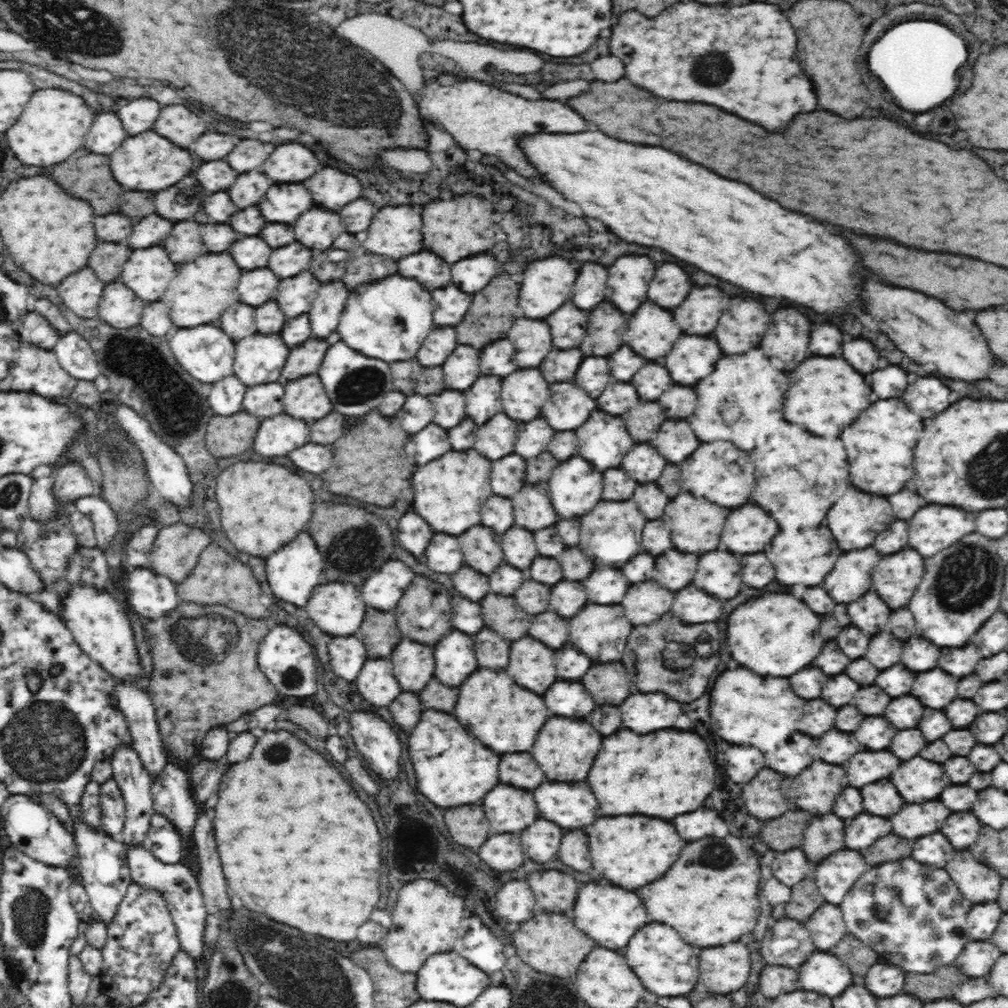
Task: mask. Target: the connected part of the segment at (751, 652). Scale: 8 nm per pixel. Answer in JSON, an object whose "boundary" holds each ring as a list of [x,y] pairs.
{"boundary":[[[764,594],[740,604],[728,620],[726,642],[730,656],[756,674],[792,676],[808,666],[820,650],[802,650],[804,642],[820,628],[820,618],[806,604],[790,594]]]}

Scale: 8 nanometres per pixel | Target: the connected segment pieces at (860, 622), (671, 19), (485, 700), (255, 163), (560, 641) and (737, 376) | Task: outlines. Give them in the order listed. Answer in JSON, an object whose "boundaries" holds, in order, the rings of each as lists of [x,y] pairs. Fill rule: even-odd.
{"boundaries":[[[[868,592],[858,598],[858,602],[852,602],[848,606],[848,614],[854,626],[870,634],[882,632],[890,620],[890,608],[878,598],[876,592]]],[[[686,2],[686,4],[678,4],[670,10],[664,10],[660,16],[656,18],[646,18],[638,12],[626,12],[620,16],[620,20],[616,22],[616,26],[612,28],[612,38],[610,38],[610,52],[616,54],[622,62],[624,62],[625,77],[632,84],[639,88],[644,88],[647,92],[662,96],[669,101],[680,102],[704,102],[704,104],[714,104],[718,108],[724,108],[726,112],[732,112],[740,118],[750,122],[758,123],[772,133],[781,133],[789,126],[790,118],[798,112],[812,112],[816,110],[816,102],[814,102],[814,90],[810,90],[810,80],[806,78],[806,74],[802,74],[800,62],[798,62],[798,54],[796,54],[796,32],[792,28],[792,24],[788,22],[788,18],[774,6],[774,4],[766,4],[766,2],[754,2],[754,4],[746,4],[746,6],[732,6],[732,8],[724,8],[724,6],[704,6],[698,2]],[[622,46],[630,46],[632,52],[630,54],[620,54],[618,50],[622,50]]],[[[486,668],[476,670],[458,688],[458,704],[454,714],[458,716],[462,726],[466,726],[466,730],[480,738],[484,746],[500,754],[530,752],[536,742],[538,730],[552,716],[538,694],[520,688],[504,670],[494,672]]],[[[242,140],[226,156],[226,162],[240,174],[252,172],[254,168],[258,168],[266,162],[266,158],[272,154],[272,150],[274,150],[272,144],[264,144],[264,142],[258,142],[258,140]]],[[[542,612],[534,618],[528,634],[542,644],[558,650],[568,642],[568,620],[558,618],[554,612]]],[[[758,348],[738,354],[738,356],[724,356],[716,364],[714,372],[696,384],[698,402],[696,402],[694,414],[688,418],[688,422],[690,422],[696,438],[702,442],[726,440],[726,442],[736,444],[742,450],[752,450],[762,434],[762,428],[766,428],[766,424],[772,418],[770,412],[782,412],[782,398],[784,398],[786,386],[788,386],[788,376],[784,372],[776,370],[774,366],[770,366],[770,362],[766,362],[766,358],[762,358],[762,350],[758,350]]]]}

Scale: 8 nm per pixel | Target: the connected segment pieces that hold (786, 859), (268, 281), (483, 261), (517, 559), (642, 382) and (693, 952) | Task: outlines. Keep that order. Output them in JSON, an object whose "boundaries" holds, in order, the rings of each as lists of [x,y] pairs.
{"boundaries":[[[[801,848],[778,854],[775,860],[774,876],[786,886],[793,887],[802,879],[812,877],[814,863],[807,860]]],[[[266,268],[244,272],[238,284],[240,300],[250,306],[262,306],[268,300],[274,300],[276,286],[278,286],[278,278],[274,278],[274,272]]],[[[472,256],[452,266],[452,280],[462,292],[478,292],[496,276],[496,260],[490,256]]],[[[516,526],[502,534],[502,548],[504,548],[504,556],[506,556],[504,560],[518,570],[530,568],[530,564],[538,556],[532,534],[528,530],[522,530]]],[[[646,364],[642,366],[636,376],[632,378],[632,384],[636,386],[642,400],[656,400],[666,392],[674,382],[670,382],[670,376],[666,374],[664,366],[658,364]]],[[[646,924],[642,930],[638,930],[638,934],[634,934],[624,952],[630,968],[636,972],[646,990],[658,996],[684,996],[694,990],[700,976],[698,954],[698,946],[686,944],[674,928],[662,924]]]]}

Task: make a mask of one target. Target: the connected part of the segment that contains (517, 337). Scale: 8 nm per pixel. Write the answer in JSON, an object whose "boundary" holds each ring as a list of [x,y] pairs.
{"boundary":[[[518,318],[518,322],[514,322],[514,326],[508,330],[506,338],[516,350],[518,368],[536,368],[552,350],[550,326],[540,320]]]}

